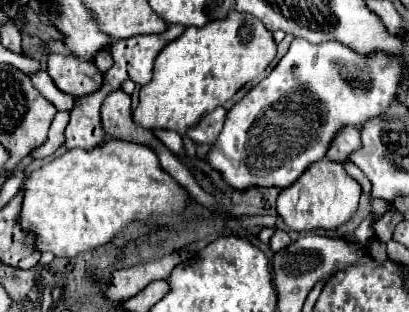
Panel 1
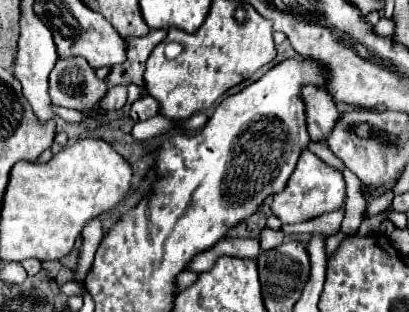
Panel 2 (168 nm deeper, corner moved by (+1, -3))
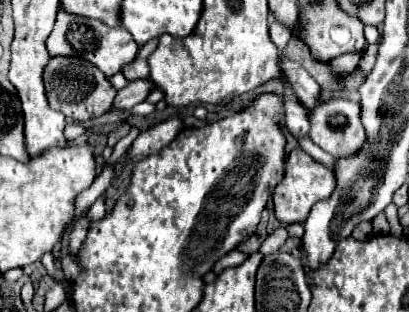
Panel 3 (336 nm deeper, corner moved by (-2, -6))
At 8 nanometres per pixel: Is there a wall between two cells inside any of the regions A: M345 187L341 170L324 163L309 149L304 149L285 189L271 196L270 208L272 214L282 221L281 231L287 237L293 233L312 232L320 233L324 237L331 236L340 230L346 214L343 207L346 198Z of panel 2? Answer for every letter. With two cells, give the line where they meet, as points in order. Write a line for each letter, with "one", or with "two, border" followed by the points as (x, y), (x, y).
A: two, border (342, 207), (329, 212), (323, 212), (301, 222), (283, 224)

